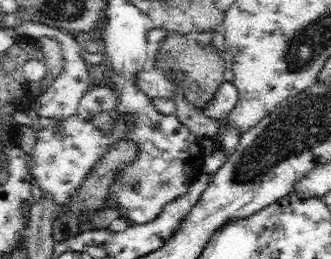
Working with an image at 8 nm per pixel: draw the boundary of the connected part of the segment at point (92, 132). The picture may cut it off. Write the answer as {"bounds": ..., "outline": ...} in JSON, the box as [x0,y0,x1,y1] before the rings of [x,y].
{"bounds":[29,115,128,207],"outline":[[[78,115],[57,119],[59,131],[50,128],[37,130],[36,144],[29,156],[29,169],[33,182],[38,184],[44,195],[50,195],[54,202],[64,207],[76,193],[78,186],[86,180],[90,168],[94,168],[98,160],[106,154],[106,150],[118,140],[126,139],[128,125],[124,120],[126,120],[126,115],[115,117],[108,134],[104,134],[102,130],[94,126],[91,120],[80,119]]]}

